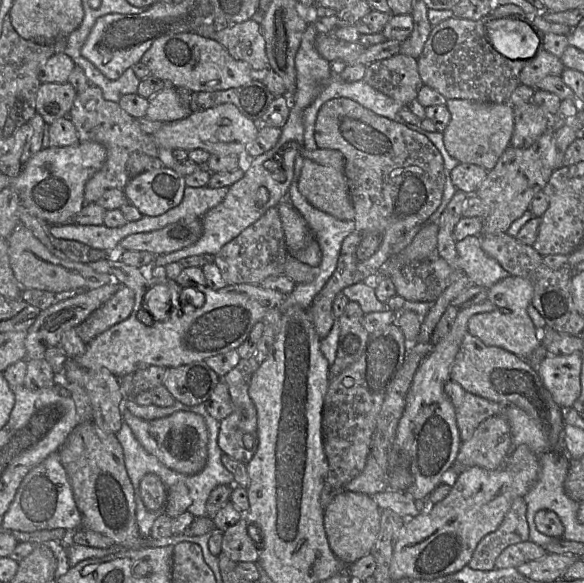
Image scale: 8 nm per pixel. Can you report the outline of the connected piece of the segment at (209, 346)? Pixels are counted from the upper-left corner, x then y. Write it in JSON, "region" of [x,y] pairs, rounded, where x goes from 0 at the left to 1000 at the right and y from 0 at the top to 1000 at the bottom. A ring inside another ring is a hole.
{"region":[[[187,436],[183,443],[151,453],[168,468],[187,470],[205,491],[223,494],[231,504],[223,542],[164,576],[147,592],[144,607],[134,614],[140,630],[183,633],[199,647],[229,642],[259,626],[303,630],[406,600],[425,580],[435,557],[449,551],[461,532],[479,527],[490,508],[445,489],[387,489],[373,497],[346,491],[337,496],[349,506],[348,523],[336,527],[325,520],[322,525],[310,521],[310,533],[301,535],[293,527],[289,494],[276,491],[276,485],[300,480],[260,475],[250,463],[216,455],[200,436]],[[243,528],[264,547],[260,556],[250,557],[235,545],[236,533]]]}

